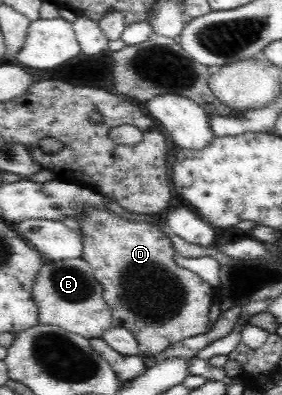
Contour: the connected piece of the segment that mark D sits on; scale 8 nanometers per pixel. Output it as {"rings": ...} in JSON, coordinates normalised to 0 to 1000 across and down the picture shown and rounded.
{"rings":[[[316,529],[298,544],[284,542],[284,572],[294,587],[287,600],[294,608],[294,653],[326,673],[333,684],[333,701],[362,719],[369,729],[369,757],[376,759],[379,775],[397,790],[397,813],[404,825],[436,825],[450,835],[461,835],[479,856],[489,861],[496,896],[507,901],[543,901],[571,886],[585,886],[592,876],[606,876],[613,866],[635,866],[652,856],[720,846],[734,841],[734,815],[741,815],[741,782],[766,754],[766,734],[720,704],[677,684],[638,678],[613,661],[613,628],[599,603],[578,587],[564,585],[557,572],[500,565],[465,562],[436,549],[422,549],[394,534],[372,534],[365,529]]]}

